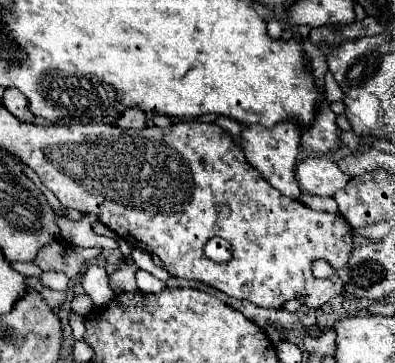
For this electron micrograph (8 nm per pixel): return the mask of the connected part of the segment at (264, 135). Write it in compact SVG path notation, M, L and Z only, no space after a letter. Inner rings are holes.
M280 122L274 128L262 128L262 126L246 126L242 130L242 150L246 154L246 160L282 194L298 200L300 186L294 178L294 166L298 156L298 142L300 142L300 128L292 122Z

